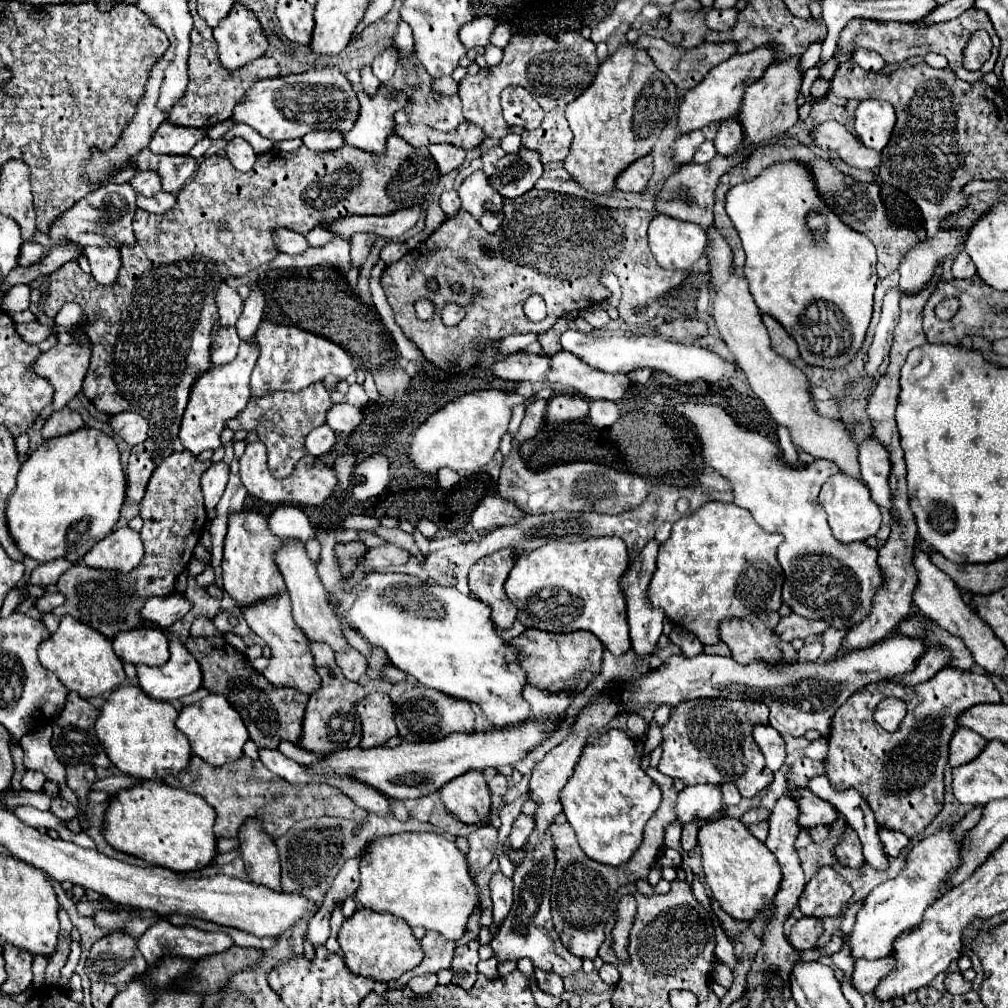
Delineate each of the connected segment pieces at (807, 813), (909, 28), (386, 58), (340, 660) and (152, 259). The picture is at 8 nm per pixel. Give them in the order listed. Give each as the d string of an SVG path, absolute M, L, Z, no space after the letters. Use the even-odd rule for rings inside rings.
M801 789L797 793L797 803L801 805L801 827L817 827L817 825L831 825L837 821L837 809L829 803L817 797L811 789Z
M975 7L967 9L963 15L959 15L957 19L951 19L951 21L945 21L945 23L937 23L937 25L931 25L931 27L917 27L913 23L883 23L883 21L871 21L871 19L853 19L849 21L849 25L845 25L845 29L841 31L839 35L839 47L841 51L849 51L853 53L857 47L867 47L867 49L873 49L877 51L887 63L901 63L905 61L907 57L913 57L913 55L927 55L927 53L939 53L939 55L945 55L949 59L949 65L951 69L957 73L957 77L961 77L963 81L979 81L985 73L993 71L993 65L995 65L995 59L997 59L997 51L999 51L999 37L987 17L987 13L983 11L977 11ZM977 29L985 29L993 41L993 55L991 59L983 65L983 69L977 69L977 71L967 71L963 67L963 51L969 43L969 37L977 31Z
M387 47L381 55L377 55L371 67L373 67L373 75L385 85L397 69L397 53L393 53L393 47Z
M353 647L349 649L349 653L335 653L335 659L337 659L337 665L341 667L341 671L353 681L359 681L359 677L368 668L367 659Z
M393 133L393 137L389 137L387 141L387 149L385 149L385 155L381 157L373 157L369 153L361 153L361 149L353 149L349 145L343 145L343 149L337 149L333 153L311 153L309 149L305 149L305 145L301 145L297 151L293 153L283 153L283 151L277 151L277 149L271 149L269 153L265 155L257 155L257 163L253 165L251 171L247 173L237 173L237 169L233 169L229 165L229 159L219 159L217 155L211 155L211 157L205 157L203 163L199 165L199 171L197 175L191 179L191 183L187 183L179 193L177 193L177 205L169 211L165 211L163 215L153 215L149 211L143 211L143 209L137 209L135 211L135 219L133 219L133 231L135 231L135 245L127 247L123 245L119 251L121 251L121 269L119 269L119 277L113 285L101 285L93 279L91 273L83 273L79 269L79 265L75 261L69 261L65 265L61 265L57 271L53 271L49 275L51 279L51 287L49 287L49 295L47 295L47 303L45 303L45 313L55 317L57 311L63 307L63 303L67 301L75 301L81 305L85 317L83 317L83 331L89 335L89 339L93 341L93 349L91 349L91 367L87 371L87 377L83 381L83 393L85 397L103 413L113 413L113 411L119 411L119 405L129 405L131 411L137 411L141 417L147 419L149 423L149 439L143 441L141 445L133 447L131 451L131 457L129 457L129 465L127 465L127 499L129 501L141 501L143 499L143 493L145 493L145 487L147 487L147 481L153 473L153 469L173 453L173 441L179 433L179 425L181 425L181 417L183 417L183 411L185 411L185 405L187 405L187 399L189 399L189 389L193 385L193 381L205 371L211 367L211 329L217 321L217 303L215 303L215 293L219 289L219 285L223 281L227 281L229 277L243 277L247 275L251 269L263 265L263 263L271 263L277 255L279 255L279 249L273 241L275 237L275 229L277 227L287 227L295 233L309 233L313 227L319 227L319 225L327 225L327 223L333 223L333 221L339 221L343 217L351 217L351 215L389 215L393 211L399 211L399 209L405 209L405 207L413 207L413 205L423 205L427 203L429 195L435 191L437 187L437 181L439 181L439 169L437 169L437 163L431 159L431 153L427 151L427 147L411 147L405 139L401 139L399 135Z

